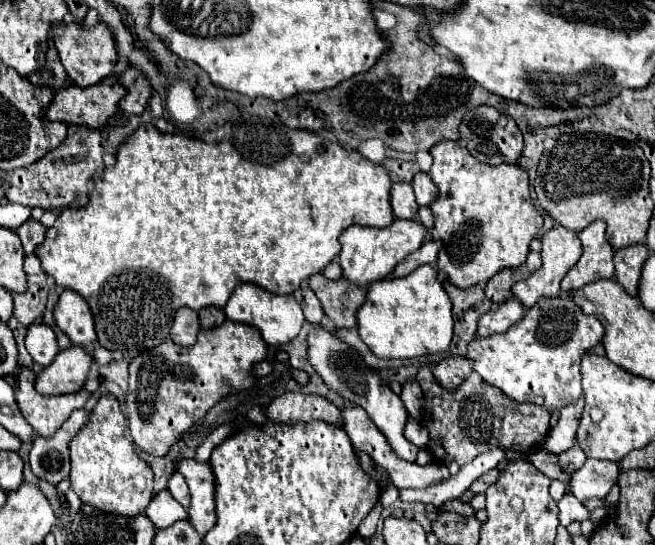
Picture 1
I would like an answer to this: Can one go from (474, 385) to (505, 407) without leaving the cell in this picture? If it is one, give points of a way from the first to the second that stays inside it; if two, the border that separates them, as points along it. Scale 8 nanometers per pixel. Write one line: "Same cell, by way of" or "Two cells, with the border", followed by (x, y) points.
Same cell, by way of (491, 398)

